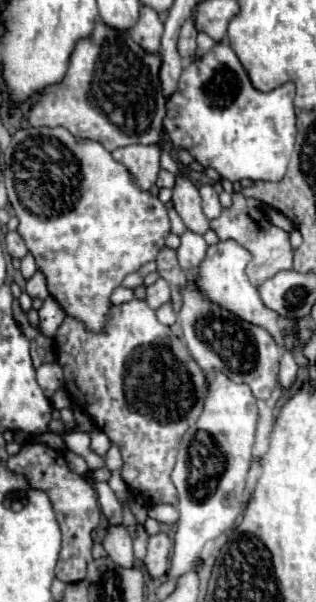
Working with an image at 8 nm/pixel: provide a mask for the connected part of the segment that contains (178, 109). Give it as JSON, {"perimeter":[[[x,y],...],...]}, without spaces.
{"perimeter":[[[220,41],[220,43],[216,43],[206,55],[202,55],[202,57],[198,57],[198,59],[192,59],[192,61],[184,67],[182,77],[180,77],[180,83],[178,83],[178,89],[176,89],[176,93],[174,93],[174,95],[168,99],[168,103],[166,103],[168,113],[166,113],[166,117],[164,117],[164,129],[166,129],[168,137],[170,137],[172,143],[174,143],[174,149],[186,149],[200,165],[216,169],[216,171],[220,173],[220,177],[228,179],[230,183],[244,181],[244,179],[252,179],[252,181],[280,181],[280,179],[284,177],[286,167],[288,167],[288,159],[290,159],[290,155],[292,155],[292,147],[294,147],[294,139],[296,139],[296,119],[294,119],[296,113],[294,113],[294,99],[292,99],[292,97],[294,97],[294,91],[296,91],[294,83],[284,83],[284,85],[280,85],[280,87],[276,87],[276,89],[272,89],[272,91],[268,91],[268,93],[262,93],[262,91],[254,89],[254,85],[252,85],[250,79],[248,79],[248,73],[244,71],[242,63],[238,61],[236,53],[230,49],[228,43]]]}

